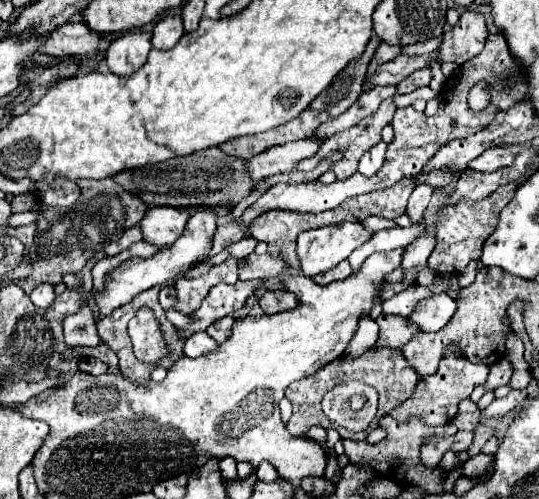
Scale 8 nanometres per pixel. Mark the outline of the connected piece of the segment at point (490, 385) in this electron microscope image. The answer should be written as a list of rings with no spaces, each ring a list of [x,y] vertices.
[[[505,356],[505,358],[501,358],[499,362],[495,362],[495,364],[491,366],[489,378],[487,378],[487,382],[485,382],[485,390],[495,390],[495,388],[499,388],[499,386],[503,386],[503,384],[509,384],[511,374],[513,374],[513,366],[511,366],[509,358]]]

